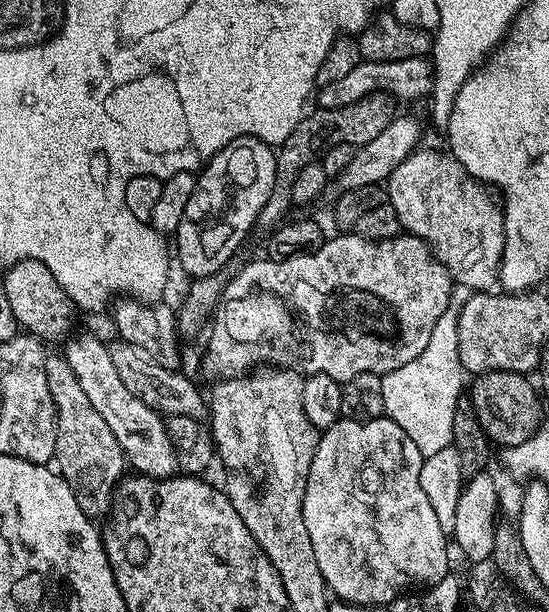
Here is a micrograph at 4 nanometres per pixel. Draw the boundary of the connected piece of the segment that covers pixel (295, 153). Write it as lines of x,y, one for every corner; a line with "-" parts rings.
377,93
354,105
346,105
342,109
320,107
315,109
316,111
309,110
294,129
294,133
290,133
290,137
286,137
286,141
279,144
276,151
274,189
270,189
270,197
260,211
259,230
262,229
265,233
271,232
289,218
288,210
293,210
294,207
292,202
294,180
306,165
317,162
323,156
326,145
351,143
353,148
358,148
374,141
374,137
378,137
378,133
382,133
382,129
386,129
392,123
394,118
392,106
394,106
393,100
387,94

